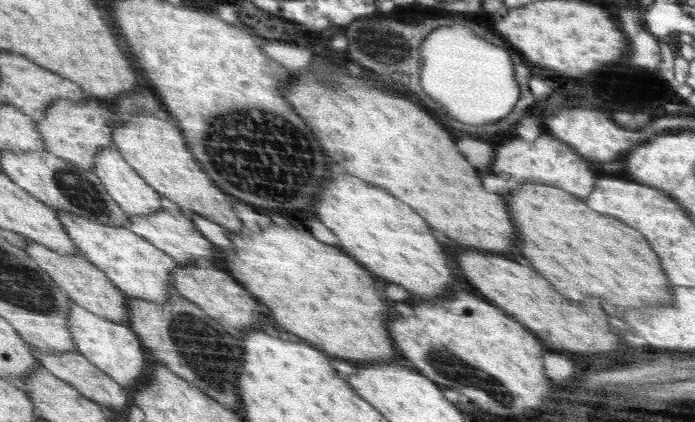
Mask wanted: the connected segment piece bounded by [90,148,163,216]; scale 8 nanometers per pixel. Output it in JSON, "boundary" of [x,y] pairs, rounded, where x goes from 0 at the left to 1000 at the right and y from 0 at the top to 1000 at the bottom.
{"boundary":[[[147,351],[135,370],[135,389],[129,405],[144,424],[155,453],[155,462],[173,486],[183,512],[216,512],[216,507],[224,507],[235,495],[230,481],[230,460],[178,379],[168,351]]]}

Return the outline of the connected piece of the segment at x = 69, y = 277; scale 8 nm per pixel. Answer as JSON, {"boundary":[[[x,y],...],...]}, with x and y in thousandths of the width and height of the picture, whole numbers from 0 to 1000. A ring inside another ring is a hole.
{"boundary":[[[42,566],[35,595],[56,623],[55,633],[66,642],[83,680],[95,690],[101,711],[108,720],[127,732],[138,744],[138,749],[161,758],[161,763],[168,768],[177,768],[184,761],[184,727],[181,727],[184,704],[171,682],[164,678],[164,671],[150,645],[124,616],[118,604],[89,607],[89,602],[78,590],[69,588],[68,581]]]}

